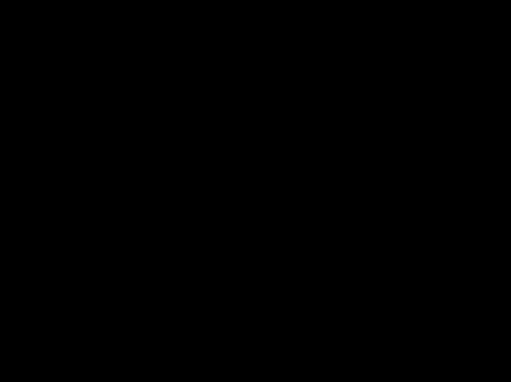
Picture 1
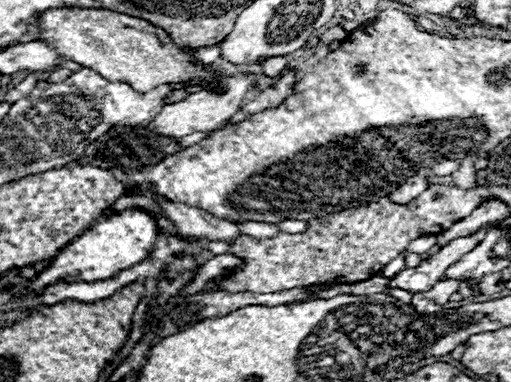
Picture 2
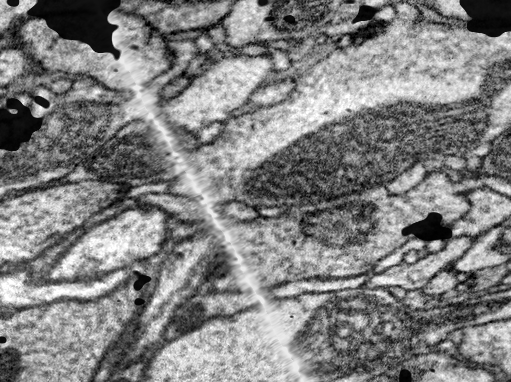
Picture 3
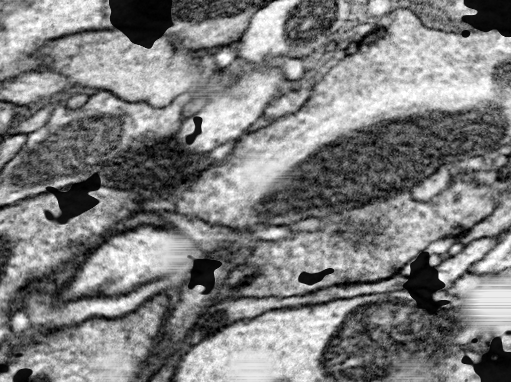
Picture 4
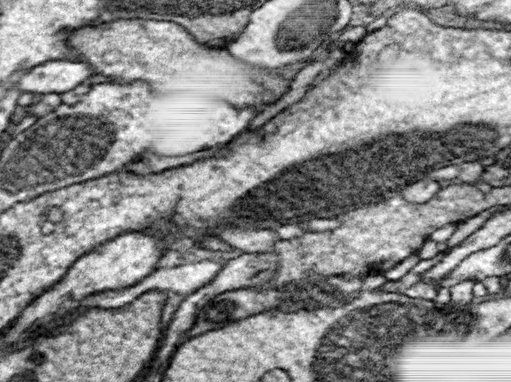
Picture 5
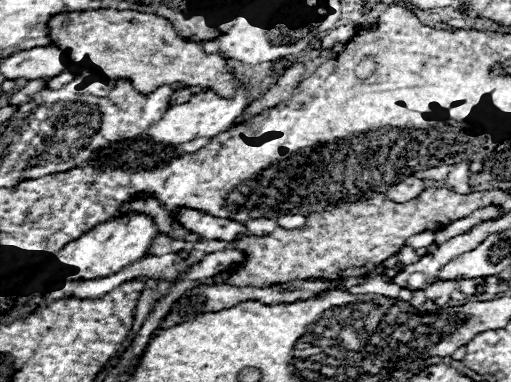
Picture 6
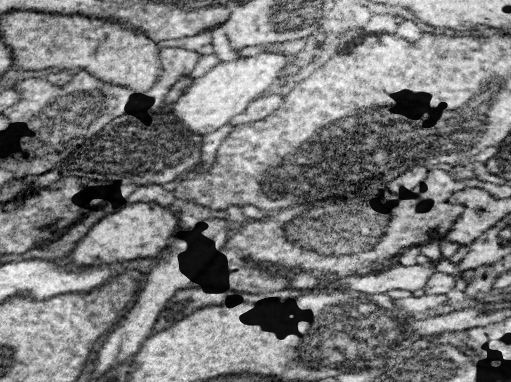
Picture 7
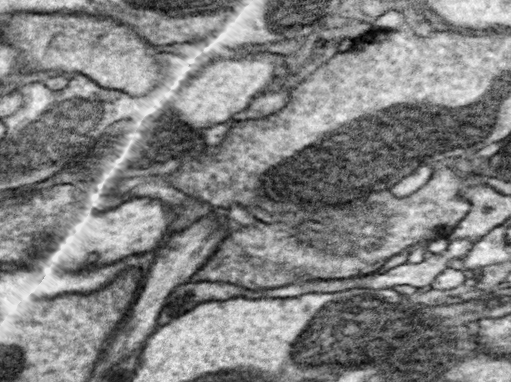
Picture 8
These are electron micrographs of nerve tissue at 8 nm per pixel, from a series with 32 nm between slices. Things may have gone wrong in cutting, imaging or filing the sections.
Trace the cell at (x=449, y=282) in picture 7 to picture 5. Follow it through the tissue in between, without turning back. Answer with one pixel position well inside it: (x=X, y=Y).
(x=463, y=294)

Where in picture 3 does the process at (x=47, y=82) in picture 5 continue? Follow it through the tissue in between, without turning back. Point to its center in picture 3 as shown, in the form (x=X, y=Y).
(x=0, y=68)

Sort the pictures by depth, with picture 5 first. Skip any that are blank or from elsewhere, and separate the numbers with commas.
5, 6, 2, 4, 3, 8, 7

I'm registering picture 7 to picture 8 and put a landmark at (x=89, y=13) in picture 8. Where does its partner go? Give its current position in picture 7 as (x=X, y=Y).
(x=94, y=11)

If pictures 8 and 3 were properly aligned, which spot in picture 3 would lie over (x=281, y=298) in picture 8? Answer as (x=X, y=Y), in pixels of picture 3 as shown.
(x=279, y=299)

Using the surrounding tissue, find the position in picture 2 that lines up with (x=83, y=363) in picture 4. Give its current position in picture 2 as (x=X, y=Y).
(x=52, y=342)

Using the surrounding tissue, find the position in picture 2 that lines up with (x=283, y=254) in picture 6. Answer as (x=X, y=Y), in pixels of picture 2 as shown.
(x=290, y=259)

